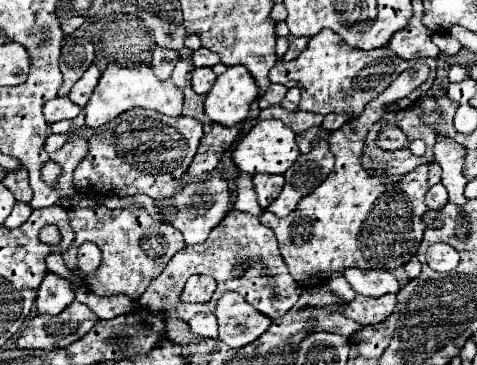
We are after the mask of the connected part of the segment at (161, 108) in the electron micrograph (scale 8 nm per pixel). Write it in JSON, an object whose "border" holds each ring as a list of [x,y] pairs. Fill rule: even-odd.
{"border":[[[110,63],[104,71],[102,77],[88,101],[88,105],[84,107],[86,111],[86,125],[88,127],[100,127],[108,121],[112,121],[114,117],[118,117],[120,113],[128,111],[130,107],[146,107],[170,117],[178,117],[184,105],[184,93],[172,83],[172,79],[160,81],[150,65],[136,65],[136,67],[122,67],[118,63]]]}

